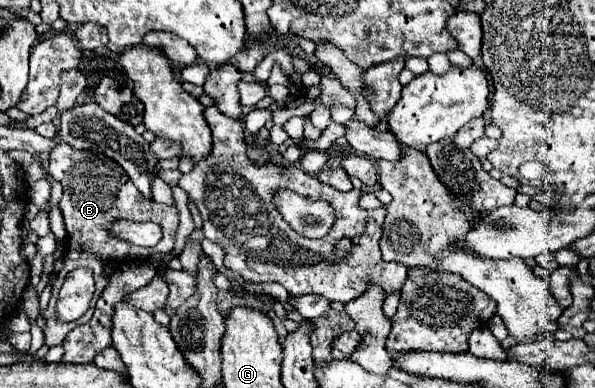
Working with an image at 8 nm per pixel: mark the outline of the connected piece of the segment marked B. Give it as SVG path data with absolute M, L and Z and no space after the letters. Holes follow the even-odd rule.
M58 143L52 151L50 151L50 167L48 167L48 173L62 183L64 187L64 195L62 195L62 201L60 201L60 207L62 207L62 215L64 215L64 223L66 223L66 231L68 231L68 237L66 237L66 243L68 243L68 249L66 249L66 265L64 269L58 273L58 279L54 283L54 291L52 291L52 299L48 303L48 307L40 313L44 319L46 319L46 327L44 327L44 341L48 347L52 345L62 345L66 335L74 329L74 323L60 323L56 319L56 313L54 313L54 303L56 303L56 295L64 283L64 277L76 269L76 267L88 267L92 269L94 273L94 281L96 281L96 293L94 293L94 301L92 301L92 307L86 311L86 315L82 315L76 323L86 323L92 319L94 315L94 303L96 299L100 297L102 289L108 285L108 277L104 275L104 265L108 261L124 261L126 257L132 257L132 259L148 259L152 253L170 253L174 251L174 241L176 241L176 231L178 231L178 209L176 207L170 207L170 205L160 205L156 201L148 201L142 197L142 193L134 187L134 183L130 181L130 177L126 175L126 171L112 159L108 159L106 155L102 153L96 153L96 151L78 151L74 147L70 147L68 143ZM118 219L126 219L126 221L154 221L158 223L162 229L164 229L164 239L154 247L154 249L144 249L144 247L136 247L136 245L130 245L126 241L122 241L120 237L116 237L112 231L110 231L110 225Z

